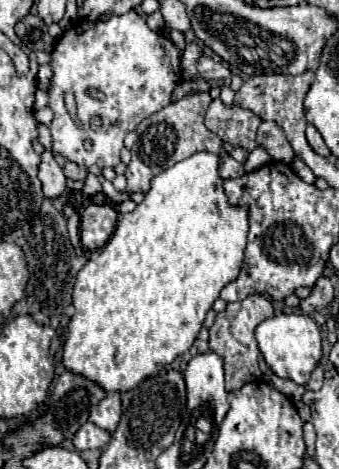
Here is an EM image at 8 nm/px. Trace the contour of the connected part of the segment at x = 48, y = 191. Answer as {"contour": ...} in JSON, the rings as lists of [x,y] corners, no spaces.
{"contour":[[[45,150],[41,154],[41,164],[39,164],[39,180],[43,184],[43,194],[47,198],[57,198],[59,194],[65,192],[65,174],[61,166],[55,162],[51,150]]]}

